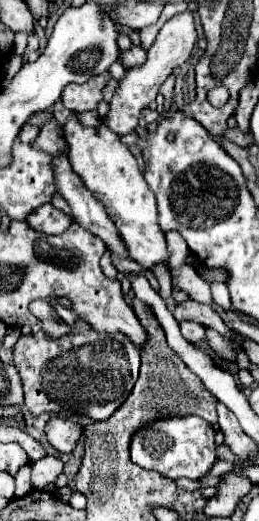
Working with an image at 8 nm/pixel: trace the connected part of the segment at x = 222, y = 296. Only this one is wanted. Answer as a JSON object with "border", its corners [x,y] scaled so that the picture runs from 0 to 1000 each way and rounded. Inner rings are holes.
{"border":[[[811,543],[811,559],[819,559],[819,570],[826,578],[865,589],[865,593],[888,593],[888,570],[880,570],[880,551],[865,543]]]}

